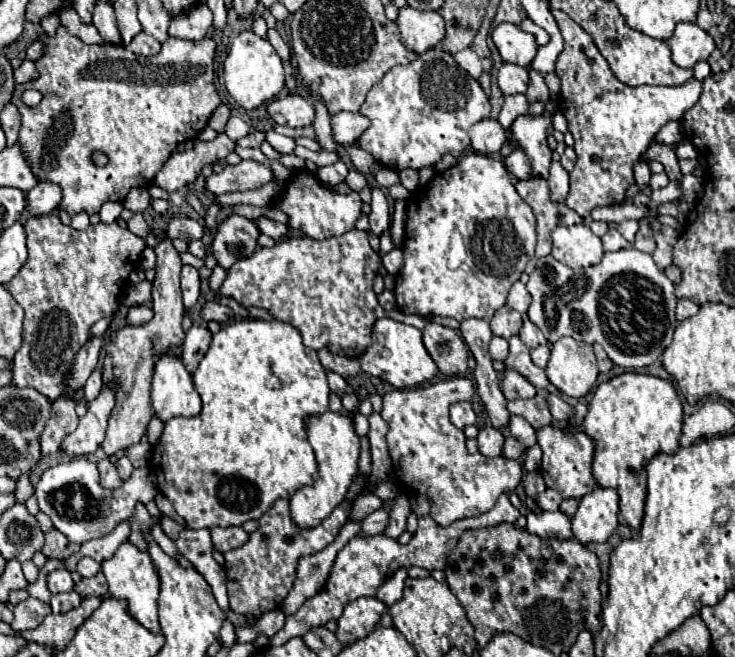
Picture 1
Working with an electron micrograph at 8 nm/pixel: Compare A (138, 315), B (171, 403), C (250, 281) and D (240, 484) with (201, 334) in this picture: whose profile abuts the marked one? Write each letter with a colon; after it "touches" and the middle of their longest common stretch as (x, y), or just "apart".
A: apart
B: touches (185, 366)
C: apart
D: touches (203, 355)

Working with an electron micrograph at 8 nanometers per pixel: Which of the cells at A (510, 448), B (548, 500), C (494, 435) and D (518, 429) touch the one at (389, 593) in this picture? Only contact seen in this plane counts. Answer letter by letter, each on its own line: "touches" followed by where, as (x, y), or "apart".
A: apart
B: apart
C: apart
D: apart

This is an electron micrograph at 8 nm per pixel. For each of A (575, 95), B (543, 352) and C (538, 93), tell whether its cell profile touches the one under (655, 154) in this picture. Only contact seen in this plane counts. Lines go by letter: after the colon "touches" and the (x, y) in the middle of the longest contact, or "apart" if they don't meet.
A: touches (646, 150)
B: apart
C: apart

